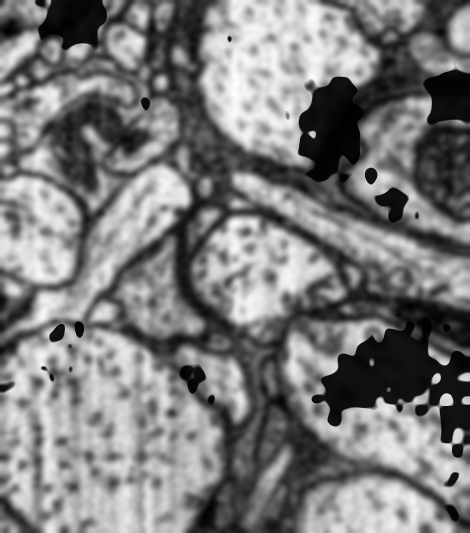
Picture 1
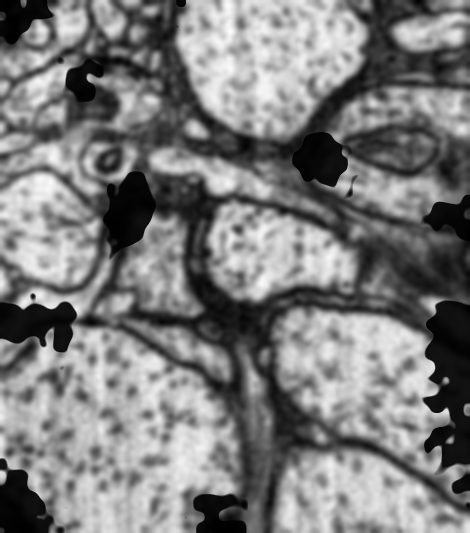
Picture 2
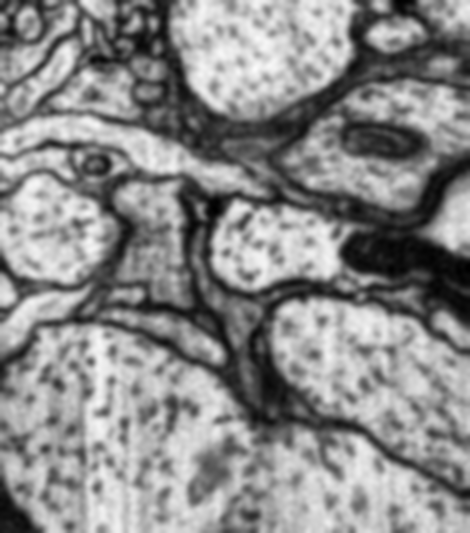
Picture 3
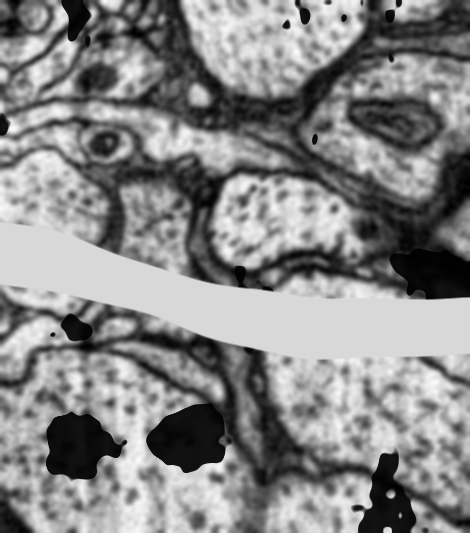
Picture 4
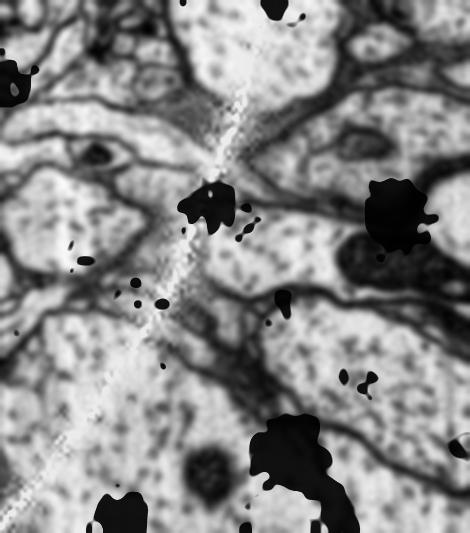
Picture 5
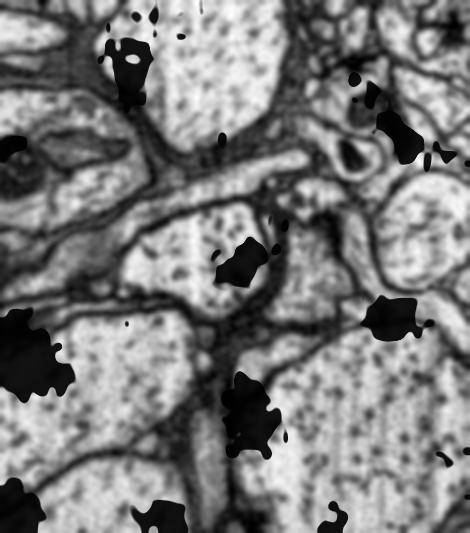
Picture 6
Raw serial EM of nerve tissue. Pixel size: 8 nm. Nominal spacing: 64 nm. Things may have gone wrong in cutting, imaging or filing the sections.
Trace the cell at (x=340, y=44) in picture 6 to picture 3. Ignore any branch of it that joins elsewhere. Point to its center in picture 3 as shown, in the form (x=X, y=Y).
(x=92, y=0)

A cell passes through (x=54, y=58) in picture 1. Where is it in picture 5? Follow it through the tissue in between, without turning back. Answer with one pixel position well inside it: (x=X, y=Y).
(x=29, y=10)

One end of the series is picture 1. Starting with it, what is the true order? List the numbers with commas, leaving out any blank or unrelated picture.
1, 6, 2, 4, 3, 5

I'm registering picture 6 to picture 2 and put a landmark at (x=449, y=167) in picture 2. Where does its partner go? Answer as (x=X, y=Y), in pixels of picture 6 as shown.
(x=20, y=167)

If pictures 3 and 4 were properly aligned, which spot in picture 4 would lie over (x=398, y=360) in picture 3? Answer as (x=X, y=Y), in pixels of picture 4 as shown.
(x=395, y=389)

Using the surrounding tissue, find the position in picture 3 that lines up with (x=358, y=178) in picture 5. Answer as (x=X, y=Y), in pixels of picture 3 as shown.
(x=363, y=169)

